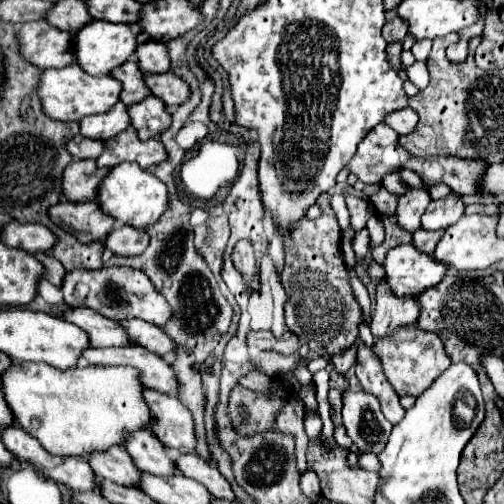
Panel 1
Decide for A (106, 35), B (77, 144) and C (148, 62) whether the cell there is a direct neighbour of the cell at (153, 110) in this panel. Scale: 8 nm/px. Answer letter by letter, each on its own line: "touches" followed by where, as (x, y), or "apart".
A: apart
B: apart
C: apart

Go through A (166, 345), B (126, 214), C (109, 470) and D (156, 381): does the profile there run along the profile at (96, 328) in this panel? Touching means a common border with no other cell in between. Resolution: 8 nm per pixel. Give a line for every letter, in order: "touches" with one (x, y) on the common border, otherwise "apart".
A: touches (127, 331)
B: apart
C: apart
D: touches (112, 347)

